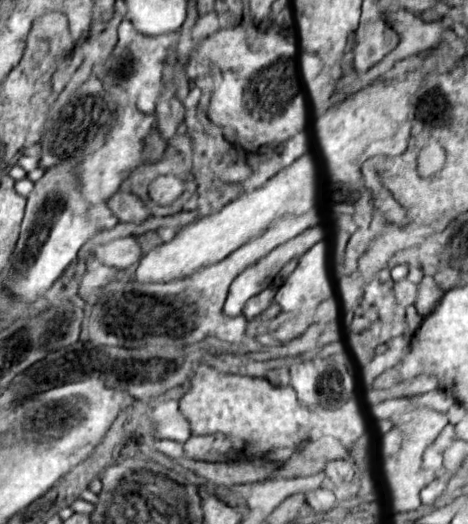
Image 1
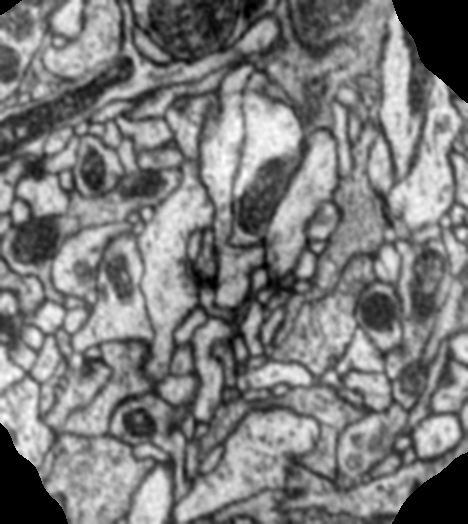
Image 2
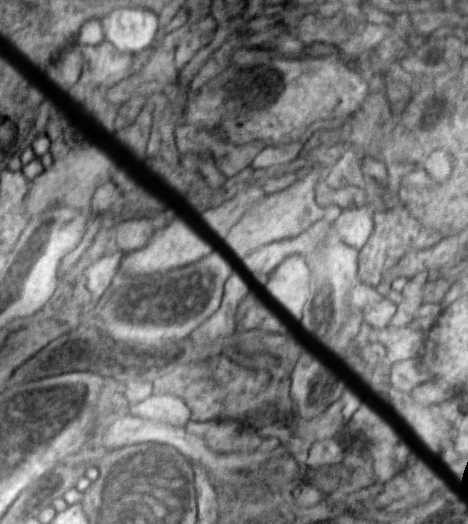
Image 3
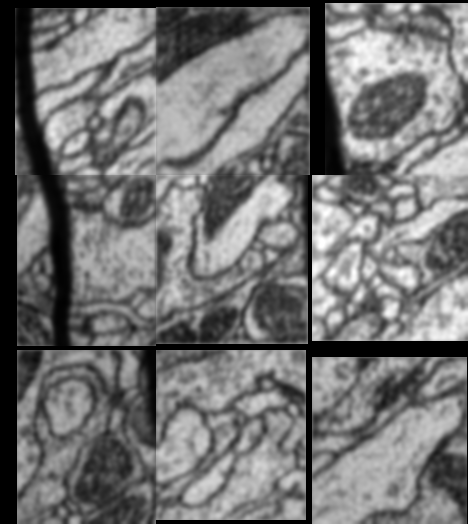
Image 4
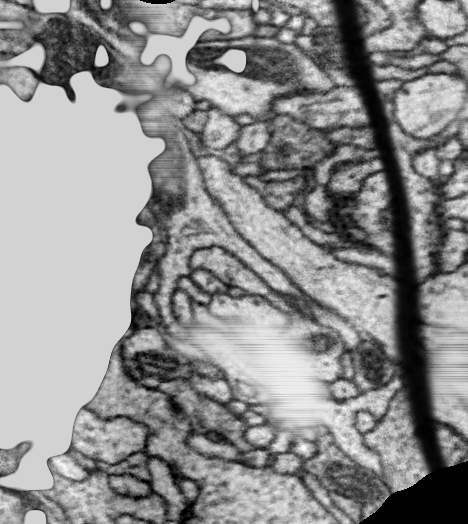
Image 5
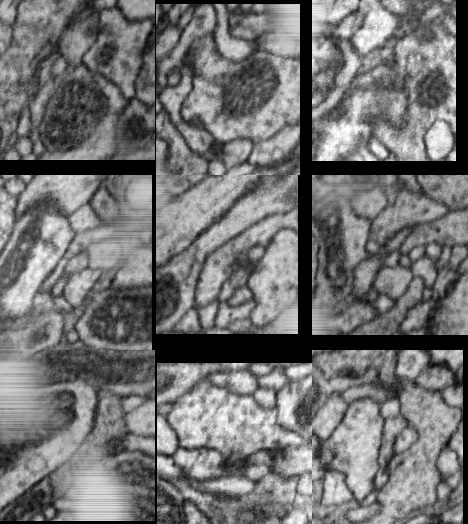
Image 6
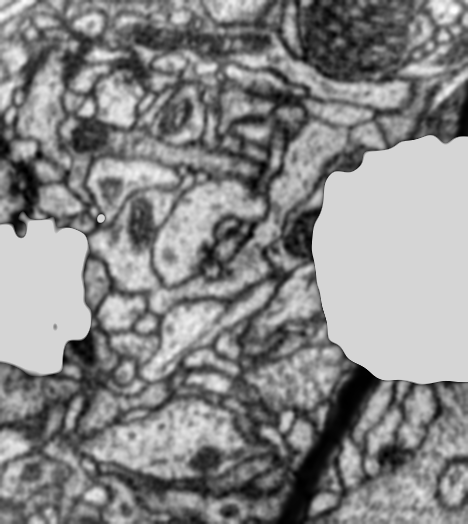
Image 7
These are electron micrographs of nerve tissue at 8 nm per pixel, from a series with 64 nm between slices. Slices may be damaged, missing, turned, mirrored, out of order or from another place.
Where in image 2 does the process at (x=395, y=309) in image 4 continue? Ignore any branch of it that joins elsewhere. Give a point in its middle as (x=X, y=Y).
(x=73, y=319)

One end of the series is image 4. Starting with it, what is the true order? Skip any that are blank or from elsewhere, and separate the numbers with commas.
4, 5, 1, 6, 3, 7, 2

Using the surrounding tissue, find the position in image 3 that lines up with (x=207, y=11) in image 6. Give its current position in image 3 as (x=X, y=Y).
(x=206, y=23)

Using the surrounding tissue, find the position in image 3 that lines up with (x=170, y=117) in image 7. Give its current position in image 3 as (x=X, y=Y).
(x=327, y=390)

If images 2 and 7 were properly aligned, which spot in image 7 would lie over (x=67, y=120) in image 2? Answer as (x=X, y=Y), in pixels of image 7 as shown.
(x=183, y=55)

